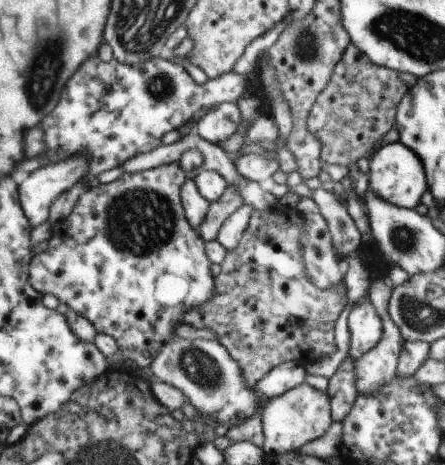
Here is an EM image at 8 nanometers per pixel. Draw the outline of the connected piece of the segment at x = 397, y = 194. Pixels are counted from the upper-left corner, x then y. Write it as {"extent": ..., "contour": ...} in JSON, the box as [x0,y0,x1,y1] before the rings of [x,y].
{"extent":[368,141,428,209],"contour":[[[398,141],[384,145],[368,159],[370,161],[368,174],[370,190],[388,204],[405,209],[415,209],[415,206],[421,202],[421,194],[428,190],[428,181],[425,180],[425,165],[421,158]]]}

